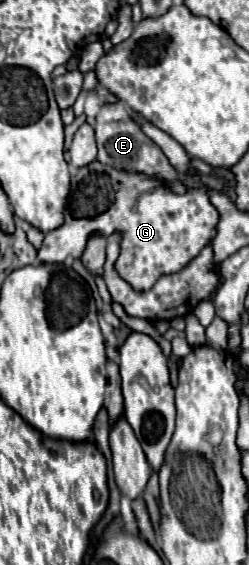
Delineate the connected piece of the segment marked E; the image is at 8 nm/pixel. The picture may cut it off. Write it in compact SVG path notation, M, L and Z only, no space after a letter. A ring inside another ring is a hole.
M126 103L102 105L100 113L96 115L96 141L98 141L98 161L108 163L112 167L120 167L122 171L144 171L148 175L156 175L166 179L172 185L172 191L186 191L184 183L180 181L176 169L168 163L162 149L148 139L140 125L130 119L130 107Z

